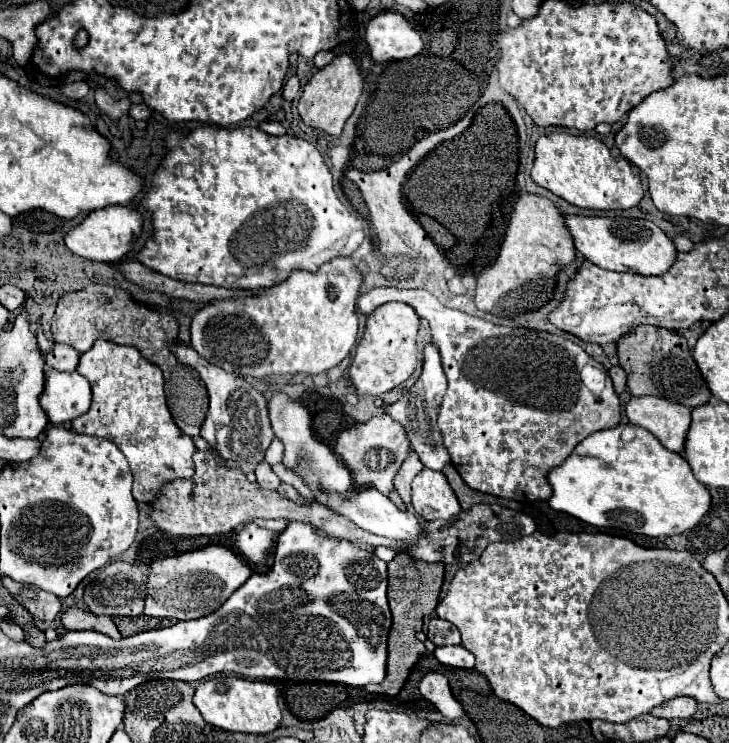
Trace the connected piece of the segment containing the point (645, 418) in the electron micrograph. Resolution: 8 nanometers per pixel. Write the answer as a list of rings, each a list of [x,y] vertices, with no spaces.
[[[655,396],[631,398],[625,414],[631,424],[649,430],[671,452],[683,454],[687,430],[691,426],[691,410]]]

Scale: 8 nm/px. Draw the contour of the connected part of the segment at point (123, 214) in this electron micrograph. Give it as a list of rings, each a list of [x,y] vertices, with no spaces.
[[[107,206],[101,210],[95,210],[83,218],[79,226],[75,226],[71,232],[65,236],[67,248],[85,260],[91,262],[105,262],[105,264],[115,264],[119,262],[133,246],[133,240],[141,236],[143,230],[143,216],[141,212],[125,206]]]

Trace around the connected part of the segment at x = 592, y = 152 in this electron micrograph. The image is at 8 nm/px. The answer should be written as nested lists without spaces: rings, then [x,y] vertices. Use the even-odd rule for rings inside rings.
[[[567,132],[541,136],[535,144],[531,178],[563,200],[591,210],[627,210],[637,206],[643,198],[639,170],[623,156],[613,156],[611,150],[593,136],[575,136]]]

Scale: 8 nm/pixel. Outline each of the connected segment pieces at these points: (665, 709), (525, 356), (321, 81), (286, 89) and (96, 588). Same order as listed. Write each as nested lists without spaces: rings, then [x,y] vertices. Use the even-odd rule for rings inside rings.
[[[673,698],[657,708],[651,710],[653,716],[659,716],[659,718],[667,718],[667,720],[673,720],[673,718],[691,718],[697,710],[697,702],[693,698]]]
[[[375,288],[357,298],[357,310],[363,314],[371,314],[385,302],[405,302],[413,306],[419,318],[425,318],[429,322],[433,342],[439,348],[449,380],[449,388],[443,396],[437,422],[445,440],[445,448],[449,450],[451,464],[457,468],[469,488],[517,502],[547,500],[549,494],[553,494],[553,488],[547,480],[549,470],[561,466],[561,462],[565,462],[575,446],[589,434],[619,426],[621,402],[613,390],[613,384],[607,384],[601,394],[593,394],[583,386],[579,372],[591,360],[591,356],[569,338],[529,328],[491,324],[483,318],[441,306],[441,302],[427,290]],[[561,418],[571,422],[565,432],[559,430]]]
[[[341,54],[325,68],[317,70],[311,76],[311,80],[303,86],[297,110],[307,126],[323,130],[331,136],[339,136],[343,130],[343,124],[351,116],[361,94],[363,94],[363,78],[355,66],[355,60],[349,54]]]
[[[289,76],[287,82],[285,82],[285,86],[283,86],[283,96],[285,96],[285,100],[291,102],[291,100],[297,96],[297,92],[299,92],[299,80],[297,80],[297,76]]]
[[[115,560],[111,564],[107,564],[105,568],[97,570],[95,574],[91,574],[87,586],[85,586],[85,594],[83,600],[87,604],[87,608],[93,614],[107,614],[107,616],[137,616],[143,612],[143,600],[147,596],[147,588],[145,588],[145,574],[141,568],[137,568],[135,564],[129,562],[121,562]]]

